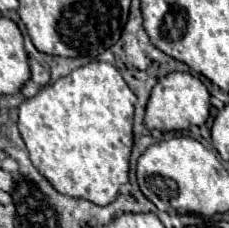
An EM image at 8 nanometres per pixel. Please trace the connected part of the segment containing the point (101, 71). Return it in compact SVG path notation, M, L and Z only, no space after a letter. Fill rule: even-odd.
M92 62L44 86L34 98L24 100L18 108L18 130L26 142L32 164L60 194L108 206L116 200L120 186L128 182L134 104L136 96L118 70L108 62Z

